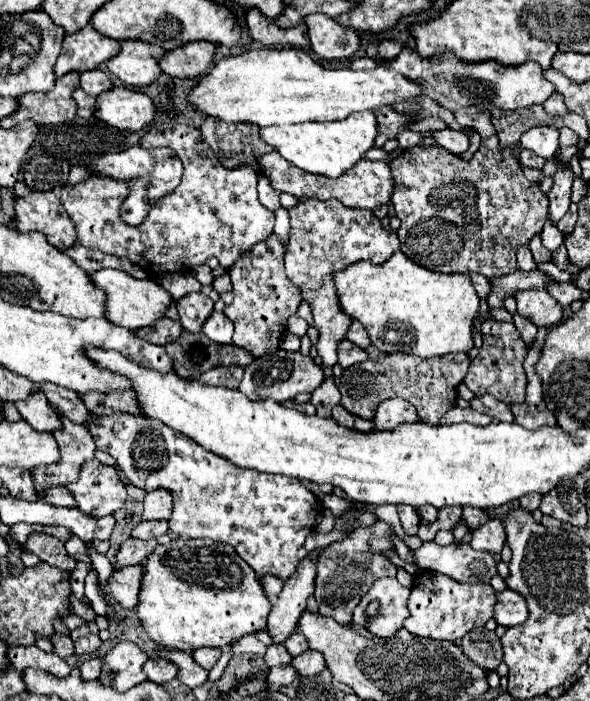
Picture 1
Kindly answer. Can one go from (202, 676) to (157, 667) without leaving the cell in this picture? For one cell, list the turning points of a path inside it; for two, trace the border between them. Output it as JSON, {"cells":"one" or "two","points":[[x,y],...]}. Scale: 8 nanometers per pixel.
{"cells":"two","points":[[160,656],[167,658],[168,660],[171,660],[172,662],[174,662],[174,664],[177,664],[177,678]]}

